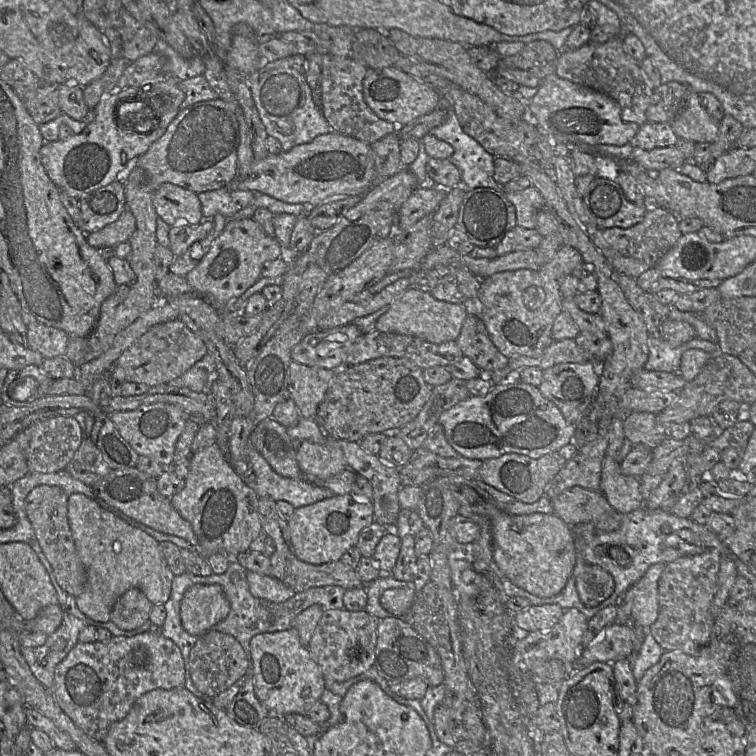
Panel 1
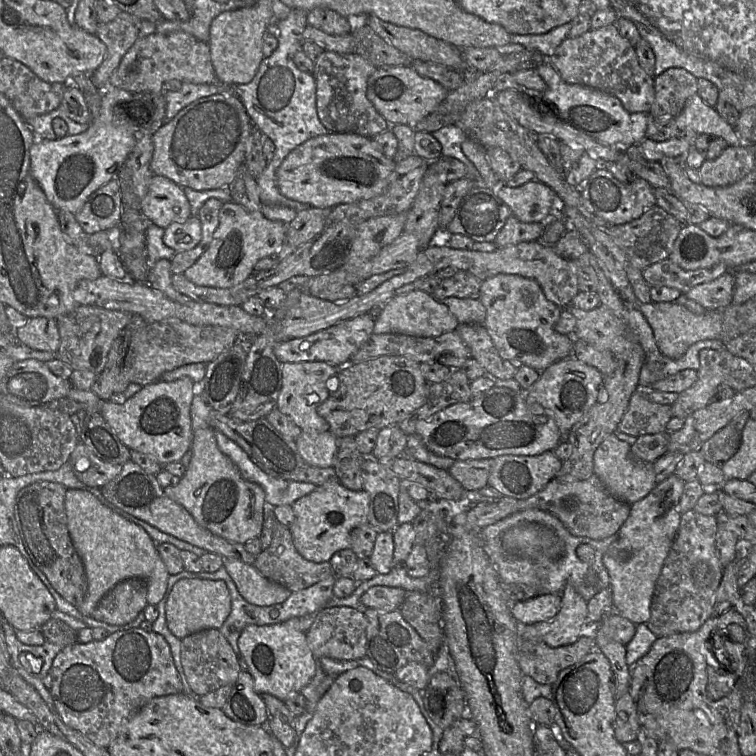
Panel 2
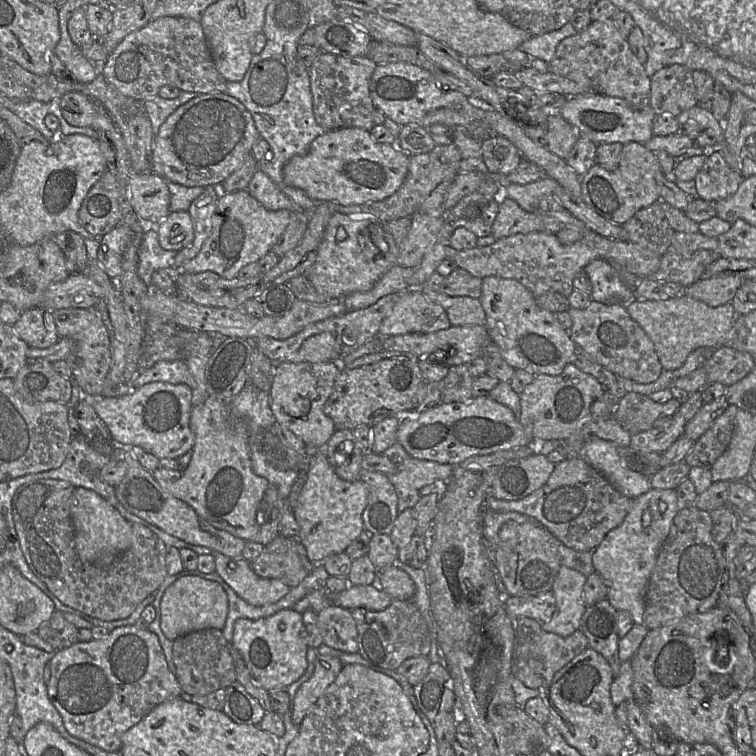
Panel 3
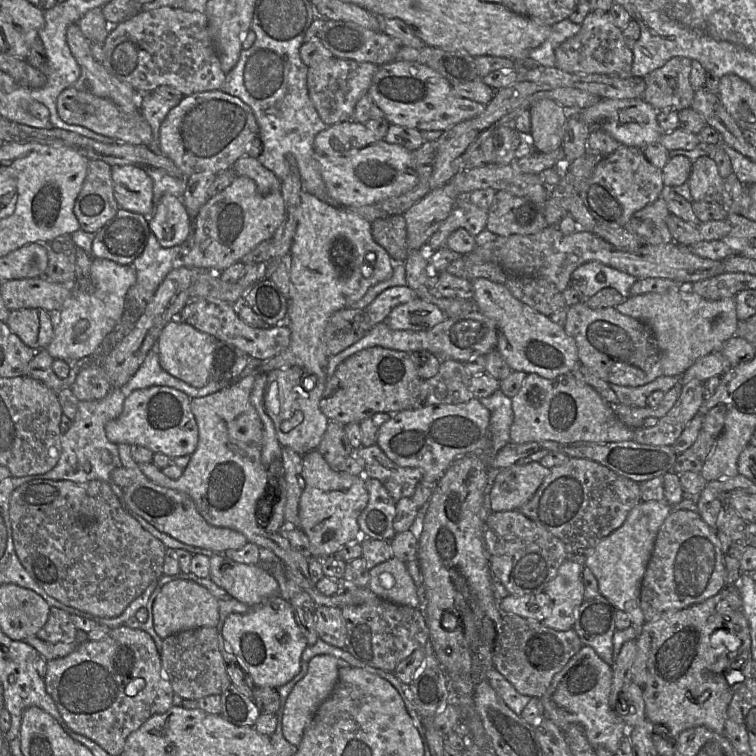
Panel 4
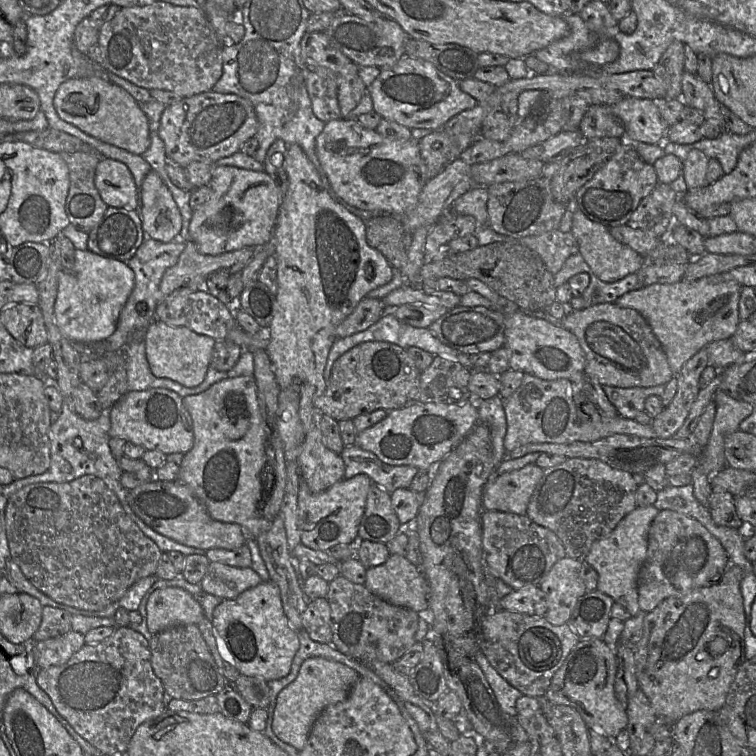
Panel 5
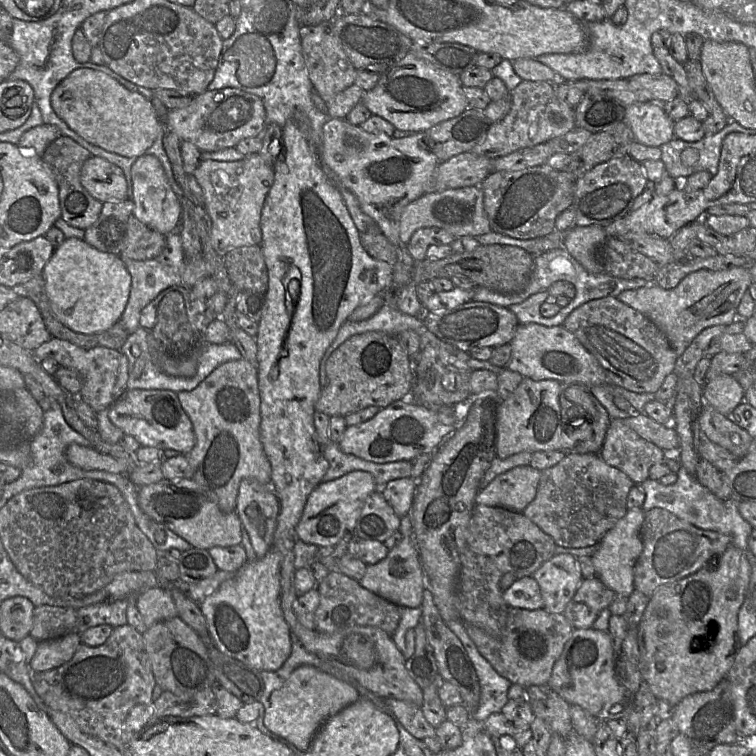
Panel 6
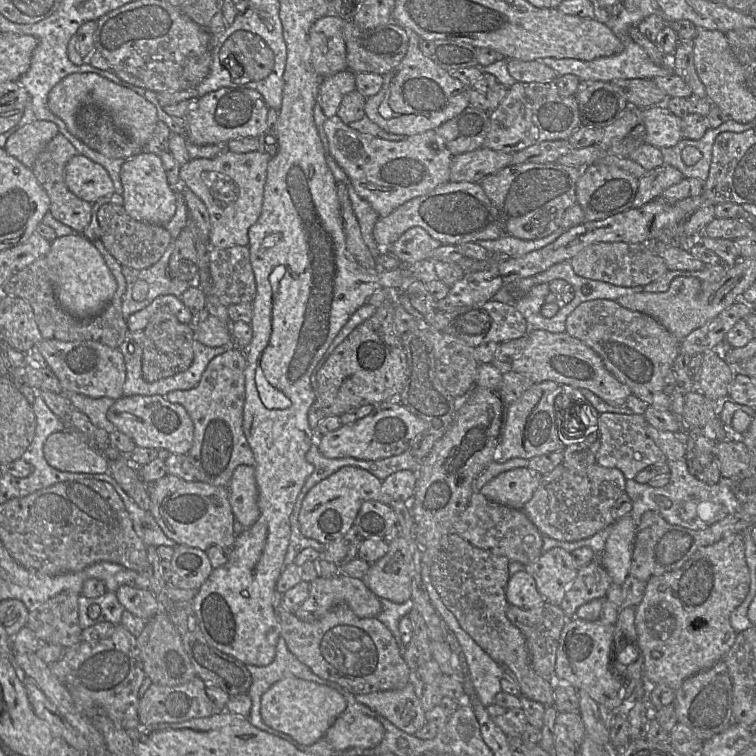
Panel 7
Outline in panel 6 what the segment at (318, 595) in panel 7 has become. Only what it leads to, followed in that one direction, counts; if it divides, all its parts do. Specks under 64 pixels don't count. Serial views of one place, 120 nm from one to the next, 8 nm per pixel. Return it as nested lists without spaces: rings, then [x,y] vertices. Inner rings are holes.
[[[330,569],[328,575],[316,585],[320,601],[315,611],[315,629],[324,633],[337,633],[352,626],[372,626],[390,636],[398,627],[400,607],[363,588],[360,583],[337,569]]]

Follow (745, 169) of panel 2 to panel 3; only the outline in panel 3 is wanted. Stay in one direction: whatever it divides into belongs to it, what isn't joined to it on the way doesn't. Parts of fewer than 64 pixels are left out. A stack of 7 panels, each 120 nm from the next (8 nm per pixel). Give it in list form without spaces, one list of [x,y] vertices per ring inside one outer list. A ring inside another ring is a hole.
[[[712,149],[694,178],[697,196],[716,202],[734,194],[744,177],[733,170],[719,149]]]

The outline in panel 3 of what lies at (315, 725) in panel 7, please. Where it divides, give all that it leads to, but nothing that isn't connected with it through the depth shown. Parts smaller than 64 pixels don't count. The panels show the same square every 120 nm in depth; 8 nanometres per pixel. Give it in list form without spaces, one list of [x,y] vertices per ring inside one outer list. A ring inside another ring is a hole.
[[[318,655],[312,676],[297,690],[292,701],[291,718],[299,726],[308,710],[336,679],[343,668],[338,657]]]

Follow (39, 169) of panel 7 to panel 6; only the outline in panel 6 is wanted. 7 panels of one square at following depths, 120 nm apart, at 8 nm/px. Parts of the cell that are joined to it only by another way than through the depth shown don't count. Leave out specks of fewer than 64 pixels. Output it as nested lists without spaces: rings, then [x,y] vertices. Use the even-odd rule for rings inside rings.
[[[64,135],[55,139],[41,155],[42,160],[51,169],[59,188],[61,218],[68,225],[82,230],[86,230],[97,221],[103,206],[103,203],[91,196],[80,182],[81,168],[91,156],[88,150]]]

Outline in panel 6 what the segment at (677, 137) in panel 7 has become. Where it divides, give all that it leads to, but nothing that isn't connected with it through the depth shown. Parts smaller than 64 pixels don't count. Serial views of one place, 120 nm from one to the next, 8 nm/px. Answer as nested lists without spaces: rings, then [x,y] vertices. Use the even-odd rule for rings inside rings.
[[[638,102],[625,107],[624,122],[630,127],[634,141],[660,147],[674,138],[674,121],[656,102]]]

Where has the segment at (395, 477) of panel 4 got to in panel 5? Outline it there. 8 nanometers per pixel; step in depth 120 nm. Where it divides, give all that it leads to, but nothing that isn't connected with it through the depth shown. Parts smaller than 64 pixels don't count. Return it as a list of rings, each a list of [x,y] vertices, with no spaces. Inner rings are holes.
[[[357,446],[344,447],[339,454],[345,465],[344,479],[358,474],[367,475],[373,482],[391,494],[399,488],[410,488],[418,468],[410,465],[392,466],[382,462],[373,453]]]

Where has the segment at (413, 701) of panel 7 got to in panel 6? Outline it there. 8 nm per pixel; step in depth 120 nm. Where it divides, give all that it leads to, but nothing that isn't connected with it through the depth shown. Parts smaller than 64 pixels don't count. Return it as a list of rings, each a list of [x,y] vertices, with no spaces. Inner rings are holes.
[[[385,698],[385,704],[401,725],[415,738],[436,737],[435,728],[425,719],[421,707],[403,700]]]

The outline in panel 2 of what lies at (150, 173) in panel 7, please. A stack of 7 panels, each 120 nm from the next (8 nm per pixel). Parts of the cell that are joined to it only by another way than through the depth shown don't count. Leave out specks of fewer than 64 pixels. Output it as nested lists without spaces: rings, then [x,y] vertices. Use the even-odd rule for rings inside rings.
[[[198,217],[186,222],[173,222],[164,229],[163,242],[177,253],[193,249],[202,238],[202,225]]]

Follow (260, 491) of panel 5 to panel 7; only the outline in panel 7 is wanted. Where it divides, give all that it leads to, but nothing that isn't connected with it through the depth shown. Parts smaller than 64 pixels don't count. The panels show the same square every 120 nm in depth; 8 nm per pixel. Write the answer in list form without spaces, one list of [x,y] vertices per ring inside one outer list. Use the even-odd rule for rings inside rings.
[[[233,344],[208,363],[195,387],[189,390],[173,390],[165,395],[168,401],[182,405],[193,422],[193,445],[187,454],[197,469],[198,481],[227,487],[238,465],[255,467],[254,454],[242,427],[245,368],[245,351]]]

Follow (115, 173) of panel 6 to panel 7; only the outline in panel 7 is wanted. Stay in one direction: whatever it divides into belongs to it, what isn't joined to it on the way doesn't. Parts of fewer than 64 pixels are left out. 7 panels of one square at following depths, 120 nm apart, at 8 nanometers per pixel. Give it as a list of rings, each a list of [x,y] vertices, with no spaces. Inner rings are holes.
[[[76,154],[69,160],[64,177],[68,189],[91,204],[115,192],[107,170],[81,154]]]

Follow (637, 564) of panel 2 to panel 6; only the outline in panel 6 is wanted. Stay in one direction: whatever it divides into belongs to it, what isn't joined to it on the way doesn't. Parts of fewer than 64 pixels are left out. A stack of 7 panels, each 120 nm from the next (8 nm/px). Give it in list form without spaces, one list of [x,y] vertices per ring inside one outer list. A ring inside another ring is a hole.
[[[642,508],[628,510],[626,515],[606,533],[591,556],[596,577],[616,595],[628,598],[635,590],[634,566],[643,549],[641,528],[644,518],[645,512]]]

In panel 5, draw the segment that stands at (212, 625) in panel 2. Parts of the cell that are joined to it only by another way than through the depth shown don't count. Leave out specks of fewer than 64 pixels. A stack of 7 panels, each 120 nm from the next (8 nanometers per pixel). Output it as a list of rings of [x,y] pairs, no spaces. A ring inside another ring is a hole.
[[[179,587],[158,588],[146,605],[147,627],[152,634],[179,624],[196,624],[205,617],[200,603]]]

